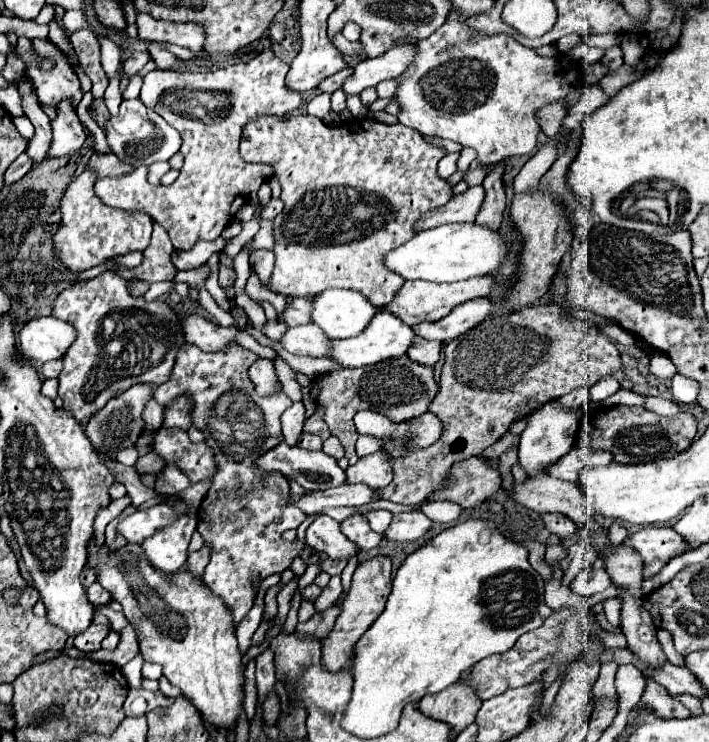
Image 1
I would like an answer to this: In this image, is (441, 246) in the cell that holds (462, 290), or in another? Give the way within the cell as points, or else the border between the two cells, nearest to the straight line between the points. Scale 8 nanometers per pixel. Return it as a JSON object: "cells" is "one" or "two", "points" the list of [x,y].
{"cells":"two","points":[[405,280],[426,280],[438,283],[453,283],[456,281],[465,281],[466,279],[491,274]]}

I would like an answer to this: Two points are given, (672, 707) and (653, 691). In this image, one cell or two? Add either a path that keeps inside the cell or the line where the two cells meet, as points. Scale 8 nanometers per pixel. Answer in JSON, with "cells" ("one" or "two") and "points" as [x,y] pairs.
{"cells":"one","points":[[661,703]]}

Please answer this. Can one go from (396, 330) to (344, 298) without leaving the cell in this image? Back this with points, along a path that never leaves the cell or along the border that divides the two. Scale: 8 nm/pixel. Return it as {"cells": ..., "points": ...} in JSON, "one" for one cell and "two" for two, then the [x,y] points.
{"cells":"two","points":[[333,340],[357,337],[366,329],[379,310]]}

